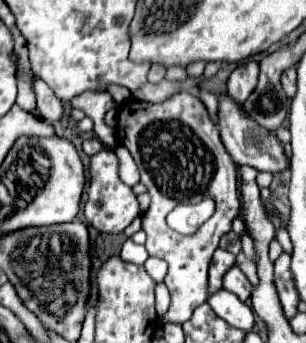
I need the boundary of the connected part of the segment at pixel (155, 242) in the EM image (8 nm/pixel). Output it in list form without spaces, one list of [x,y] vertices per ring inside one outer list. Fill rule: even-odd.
[[[178,91],[166,101],[160,103],[150,103],[150,101],[126,101],[118,109],[116,117],[116,133],[118,133],[118,143],[126,147],[138,165],[140,171],[140,183],[146,185],[148,195],[150,195],[150,207],[142,213],[142,229],[148,235],[146,249],[150,255],[160,257],[168,263],[168,275],[164,283],[170,289],[172,303],[170,309],[160,317],[162,323],[184,323],[186,319],[192,317],[194,309],[206,301],[208,295],[208,265],[212,261],[212,255],[218,247],[218,241],[222,235],[230,233],[232,221],[240,215],[240,201],[238,201],[238,187],[236,187],[236,163],[230,159],[226,153],[216,125],[210,121],[206,107],[196,95],[190,95],[186,91]],[[202,197],[214,197],[216,199],[216,213],[194,233],[194,235],[180,235],[172,231],[166,225],[166,215],[180,203],[192,203],[200,201]]]

